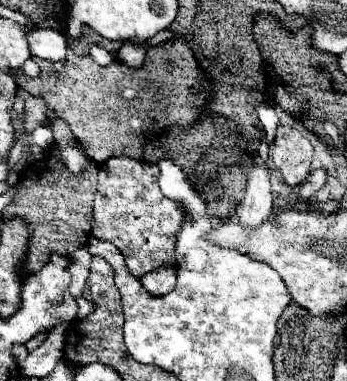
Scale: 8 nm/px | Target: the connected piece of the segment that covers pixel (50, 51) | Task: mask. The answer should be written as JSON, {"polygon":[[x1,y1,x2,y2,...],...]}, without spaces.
{"polygon":[[35,28,27,32,27,40,31,54,37,58,61,62,66,57,67,41,61,32,53,32,51,28,41,28,41,30]]}

